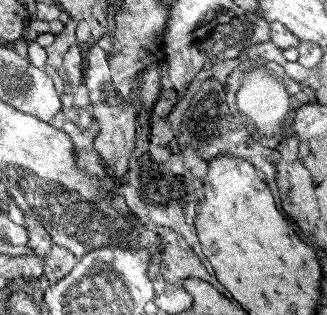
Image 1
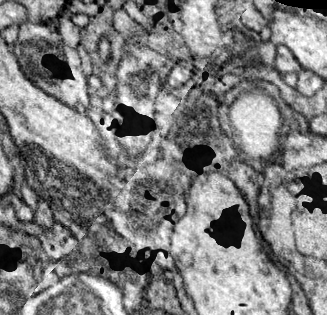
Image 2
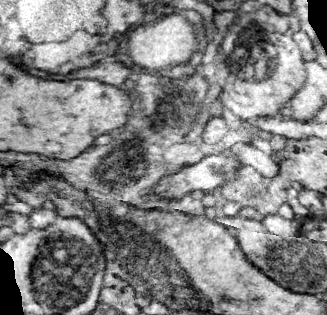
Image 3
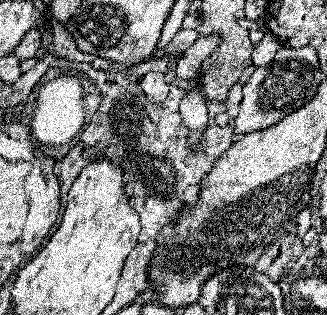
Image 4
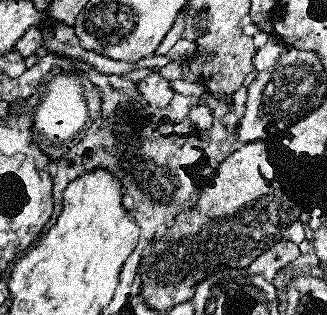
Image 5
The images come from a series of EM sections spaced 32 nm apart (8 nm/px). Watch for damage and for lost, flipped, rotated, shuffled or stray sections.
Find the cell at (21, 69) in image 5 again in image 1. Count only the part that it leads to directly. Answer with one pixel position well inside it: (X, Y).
(309, 56)

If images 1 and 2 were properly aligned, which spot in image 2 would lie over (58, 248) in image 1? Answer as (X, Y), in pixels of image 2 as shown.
(61, 229)

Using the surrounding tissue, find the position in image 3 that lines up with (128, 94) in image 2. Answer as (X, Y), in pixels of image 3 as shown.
(212, 181)

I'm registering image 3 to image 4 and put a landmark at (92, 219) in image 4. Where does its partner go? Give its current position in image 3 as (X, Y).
(58, 113)

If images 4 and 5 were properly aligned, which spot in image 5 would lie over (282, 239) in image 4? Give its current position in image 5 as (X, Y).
(278, 245)

